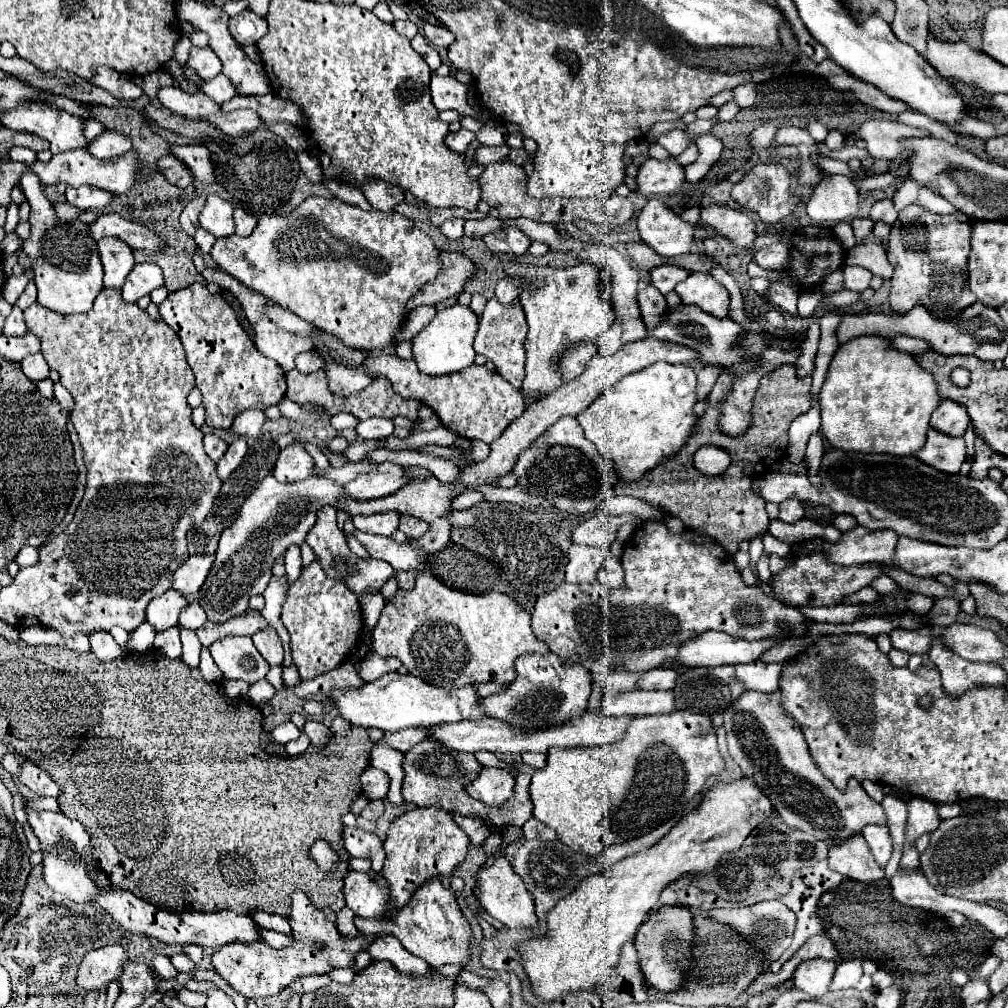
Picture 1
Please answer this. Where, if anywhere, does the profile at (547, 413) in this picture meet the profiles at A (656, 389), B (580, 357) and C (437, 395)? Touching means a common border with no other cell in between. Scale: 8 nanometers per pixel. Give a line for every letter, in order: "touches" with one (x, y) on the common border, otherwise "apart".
A: touches (633, 372)
B: touches (584, 369)
C: touches (508, 427)

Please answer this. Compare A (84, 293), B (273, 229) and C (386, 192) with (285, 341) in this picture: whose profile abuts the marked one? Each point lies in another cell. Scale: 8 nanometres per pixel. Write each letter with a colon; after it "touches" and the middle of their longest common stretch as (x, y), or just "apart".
A: apart
B: touches (242, 283)
C: apart

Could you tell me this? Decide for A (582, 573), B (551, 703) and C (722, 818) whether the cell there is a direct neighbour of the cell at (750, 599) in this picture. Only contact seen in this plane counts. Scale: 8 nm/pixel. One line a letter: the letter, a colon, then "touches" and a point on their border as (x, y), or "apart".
A: touches (580, 583)
B: touches (574, 661)
C: apart

